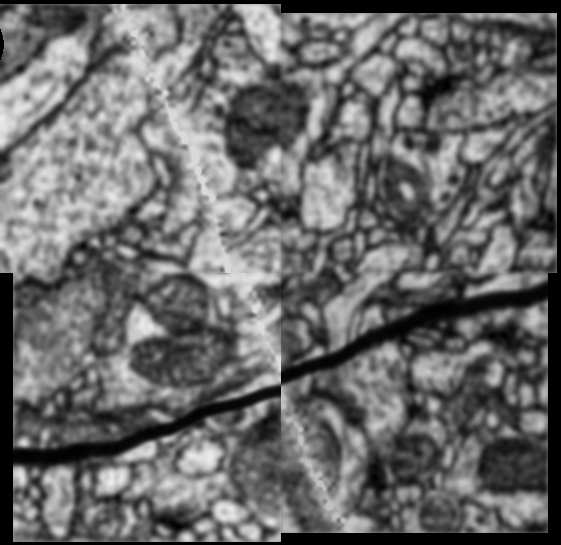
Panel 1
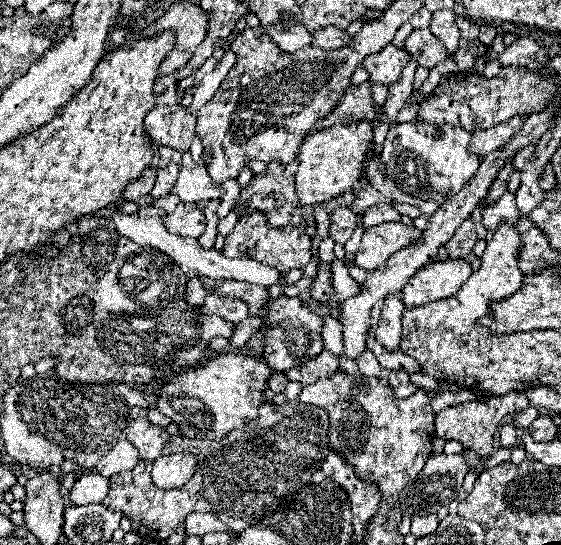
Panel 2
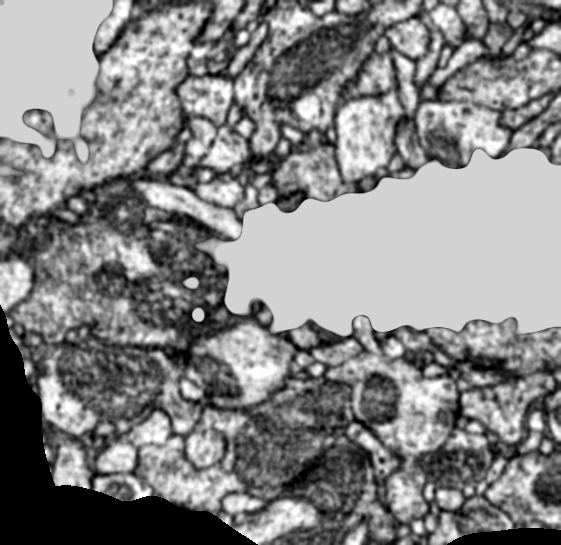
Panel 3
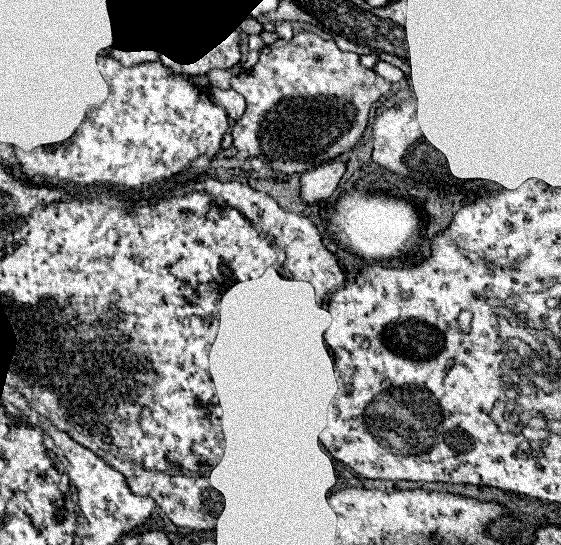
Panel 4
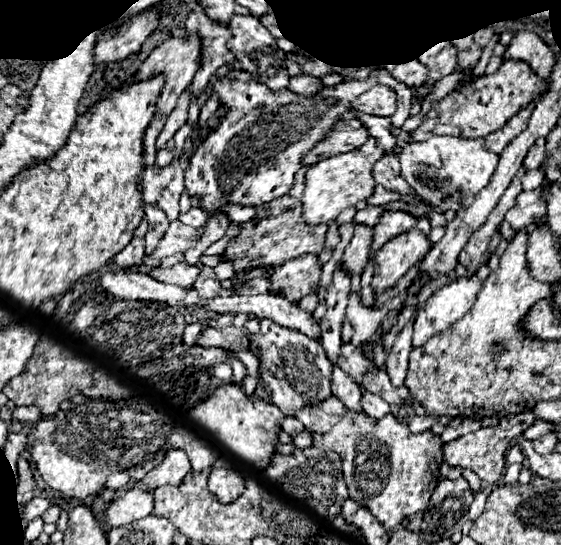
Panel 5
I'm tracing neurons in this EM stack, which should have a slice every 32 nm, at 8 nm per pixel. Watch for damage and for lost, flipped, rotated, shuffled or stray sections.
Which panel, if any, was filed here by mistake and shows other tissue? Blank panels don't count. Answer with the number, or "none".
4

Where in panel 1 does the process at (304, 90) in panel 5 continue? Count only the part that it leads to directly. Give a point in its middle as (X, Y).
(316, 53)

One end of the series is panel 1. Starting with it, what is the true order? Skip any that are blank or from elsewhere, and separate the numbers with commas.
1, 2, 3, 5

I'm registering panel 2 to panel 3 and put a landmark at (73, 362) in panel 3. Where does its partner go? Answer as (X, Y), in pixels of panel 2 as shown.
(28, 399)

